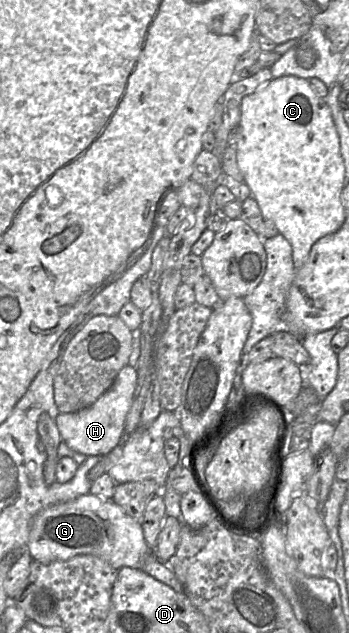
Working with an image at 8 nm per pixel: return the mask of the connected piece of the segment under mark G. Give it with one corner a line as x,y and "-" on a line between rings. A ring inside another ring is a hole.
88,493
69,502
39,512
33,519
27,550
33,560
64,561
76,555
101,557
116,570
127,566
141,569
152,550
146,543
139,521
128,515
112,499

